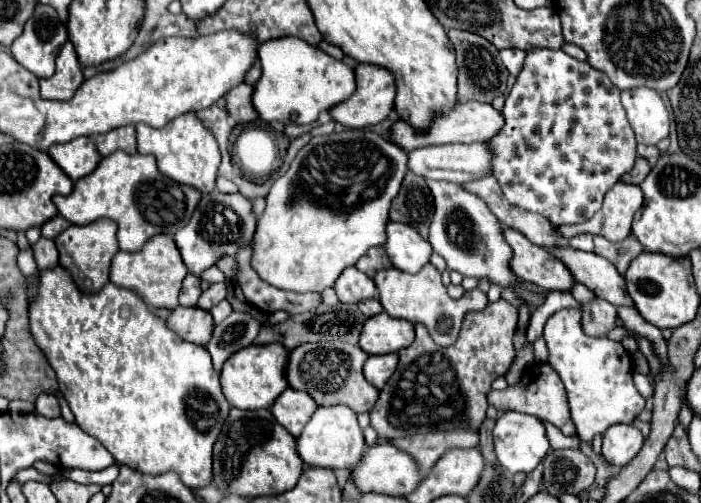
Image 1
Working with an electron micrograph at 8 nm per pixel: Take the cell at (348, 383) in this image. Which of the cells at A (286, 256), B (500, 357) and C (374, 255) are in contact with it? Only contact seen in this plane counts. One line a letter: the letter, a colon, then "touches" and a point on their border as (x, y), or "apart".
A: apart
B: touches (375, 401)
C: apart

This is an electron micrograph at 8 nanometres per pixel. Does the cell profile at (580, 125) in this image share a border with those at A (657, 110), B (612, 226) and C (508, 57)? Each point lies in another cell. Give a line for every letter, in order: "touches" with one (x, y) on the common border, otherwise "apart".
A: touches (626, 118)
B: touches (593, 213)
C: touches (522, 65)

